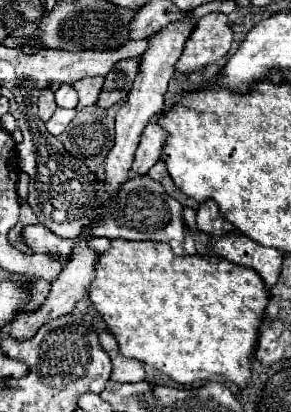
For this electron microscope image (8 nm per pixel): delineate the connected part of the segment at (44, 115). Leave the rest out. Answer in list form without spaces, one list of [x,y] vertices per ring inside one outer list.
[[[46,89],[46,93],[40,93],[40,99],[38,99],[38,115],[40,115],[40,119],[46,123],[52,117],[54,109],[56,109],[56,105],[54,105],[54,99],[52,99],[52,91]]]

